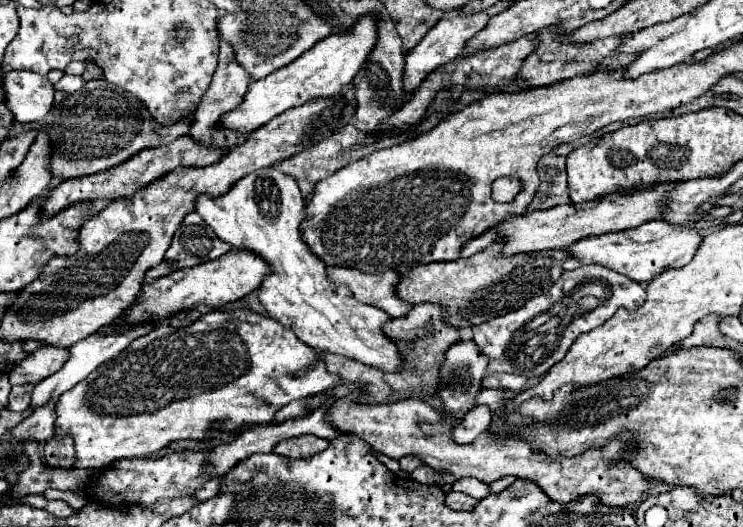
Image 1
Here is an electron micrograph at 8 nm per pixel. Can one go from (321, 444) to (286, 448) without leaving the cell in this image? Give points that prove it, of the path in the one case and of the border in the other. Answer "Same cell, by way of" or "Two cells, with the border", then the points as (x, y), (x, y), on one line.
Same cell, by way of (287, 447)

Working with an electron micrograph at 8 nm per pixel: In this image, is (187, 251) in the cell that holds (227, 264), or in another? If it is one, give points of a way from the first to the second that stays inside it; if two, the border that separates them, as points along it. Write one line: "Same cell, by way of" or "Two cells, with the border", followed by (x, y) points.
Two cells, with the border (144, 281), (151, 283), (174, 271), (195, 267), (200, 263), (207, 263), (208, 261), (215, 261), (231, 250)

